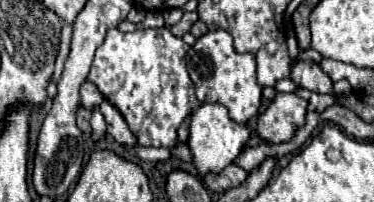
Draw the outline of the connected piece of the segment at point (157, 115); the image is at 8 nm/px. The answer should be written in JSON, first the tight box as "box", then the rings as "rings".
{"box":[87,27,199,147],"rings":[[[167,27],[135,29],[131,33],[109,29],[103,45],[95,51],[87,81],[95,83],[103,97],[121,111],[137,143],[143,147],[173,147],[179,125],[199,107],[187,75],[185,43]]]}

